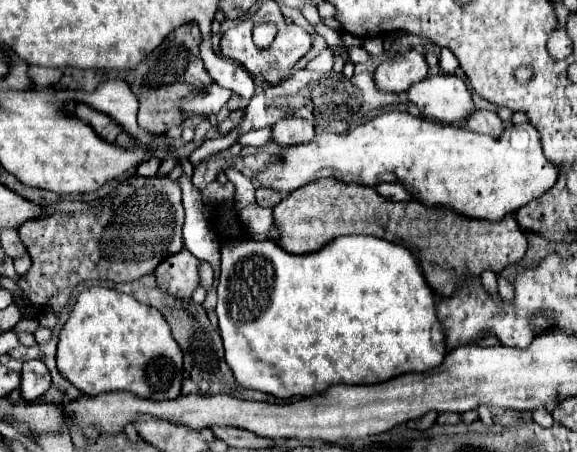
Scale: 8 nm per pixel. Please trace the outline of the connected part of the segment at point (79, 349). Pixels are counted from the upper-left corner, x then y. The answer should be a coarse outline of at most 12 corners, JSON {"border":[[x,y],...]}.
{"border":[[84,289],[56,365],[88,397],[180,395],[156,307]]}

